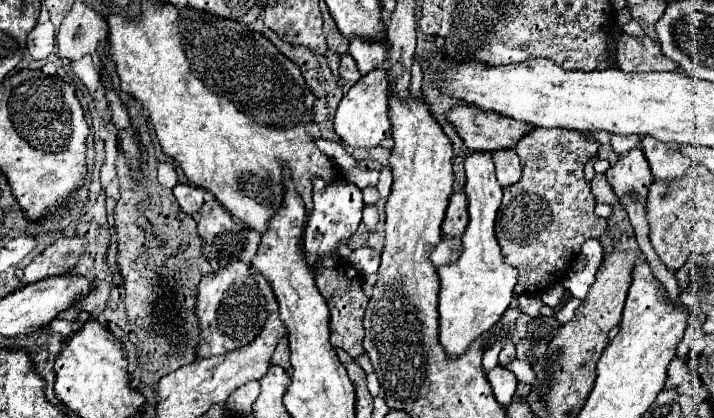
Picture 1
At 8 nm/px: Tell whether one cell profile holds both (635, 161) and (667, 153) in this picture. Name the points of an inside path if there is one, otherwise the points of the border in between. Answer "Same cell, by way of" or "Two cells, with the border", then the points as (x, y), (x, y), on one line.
Two cells, with the border (640, 147), (641, 150), (643, 150), (643, 154), (645, 155), (647, 162), (649, 163), (651, 174), (653, 175), (654, 180)

